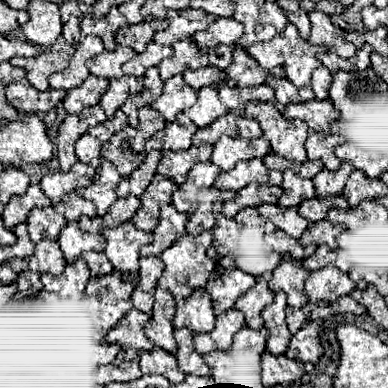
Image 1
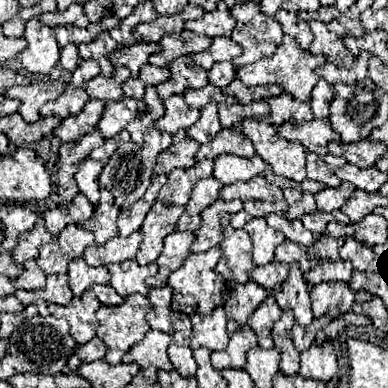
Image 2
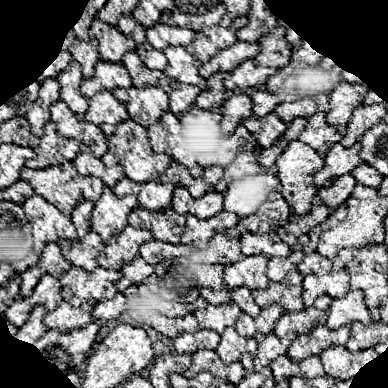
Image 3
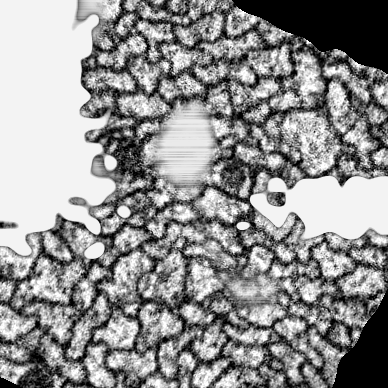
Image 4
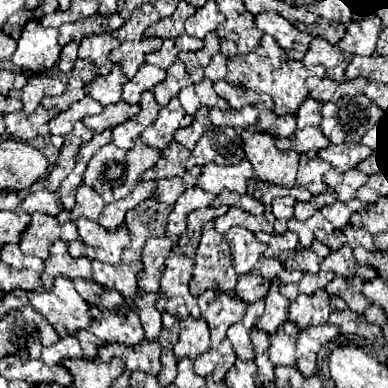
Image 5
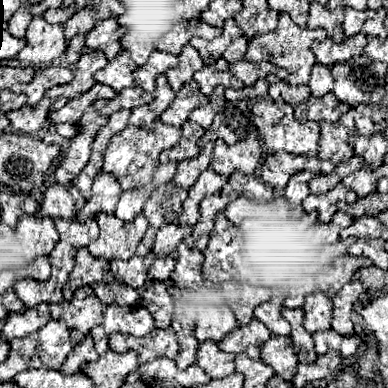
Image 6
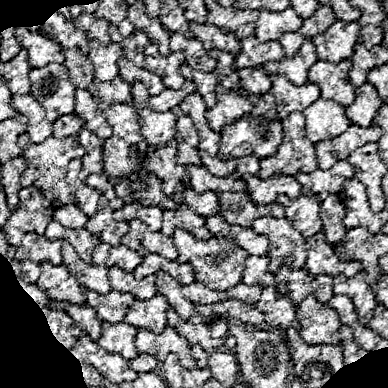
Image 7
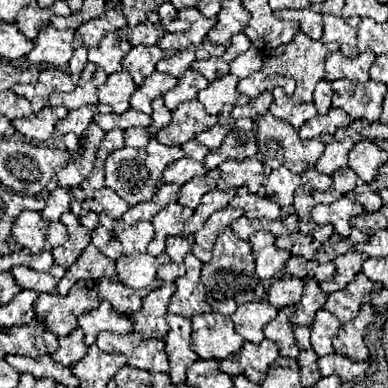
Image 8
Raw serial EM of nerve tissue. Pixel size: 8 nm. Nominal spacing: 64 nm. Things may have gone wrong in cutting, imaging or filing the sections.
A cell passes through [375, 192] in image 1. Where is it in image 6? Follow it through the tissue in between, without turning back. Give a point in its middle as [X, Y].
[364, 182]

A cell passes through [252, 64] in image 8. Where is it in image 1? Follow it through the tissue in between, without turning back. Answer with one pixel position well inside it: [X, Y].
[221, 57]

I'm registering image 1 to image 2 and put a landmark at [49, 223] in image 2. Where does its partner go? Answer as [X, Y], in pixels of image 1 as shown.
[44, 186]

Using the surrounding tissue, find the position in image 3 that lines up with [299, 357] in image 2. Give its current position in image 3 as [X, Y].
[142, 28]

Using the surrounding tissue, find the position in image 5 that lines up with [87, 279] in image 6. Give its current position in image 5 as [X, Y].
[67, 272]

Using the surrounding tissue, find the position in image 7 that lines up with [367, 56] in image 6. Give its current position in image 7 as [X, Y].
[29, 89]

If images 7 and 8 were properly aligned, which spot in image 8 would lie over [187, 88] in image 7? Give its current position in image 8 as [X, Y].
[305, 226]

